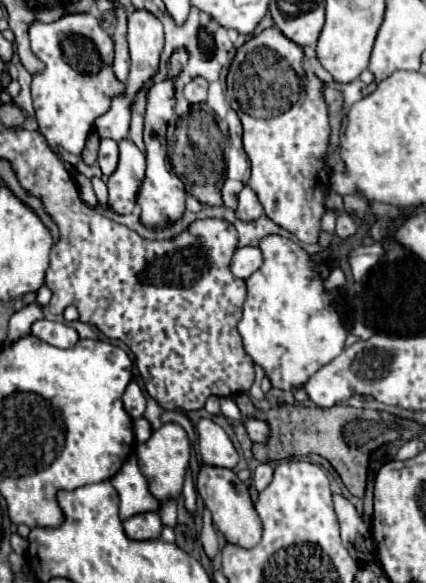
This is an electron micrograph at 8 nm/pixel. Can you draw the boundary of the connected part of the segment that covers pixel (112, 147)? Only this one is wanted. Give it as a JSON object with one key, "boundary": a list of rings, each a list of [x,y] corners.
{"boundary":[[[101,139],[101,149],[99,149],[99,167],[103,175],[111,175],[117,169],[117,159],[119,159],[119,149],[113,139]]]}

